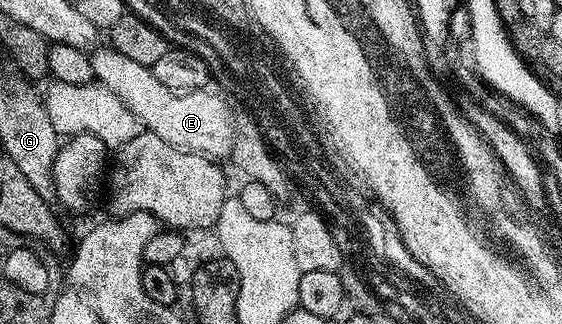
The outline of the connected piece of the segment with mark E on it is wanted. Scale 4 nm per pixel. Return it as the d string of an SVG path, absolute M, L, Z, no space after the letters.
M101 45L92 52L93 77L100 86L106 87L131 113L136 117L138 124L144 130L155 133L155 137L163 137L167 145L175 145L175 149L190 151L196 155L205 155L214 161L225 161L232 156L233 138L237 135L237 123L233 119L233 111L225 99L220 99L213 89L202 89L200 91L172 91L155 77L152 67L139 65L139 61L131 61L131 57L123 57L115 48Z

